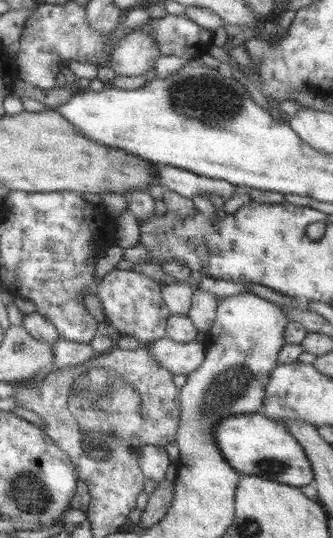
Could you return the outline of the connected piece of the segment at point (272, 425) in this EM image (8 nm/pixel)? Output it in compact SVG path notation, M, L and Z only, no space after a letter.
M255 412L231 415L214 427L214 436L227 463L242 475L261 476L298 488L313 484L314 471L309 458L292 433L284 424L278 424L277 420L273 422L267 416Z

